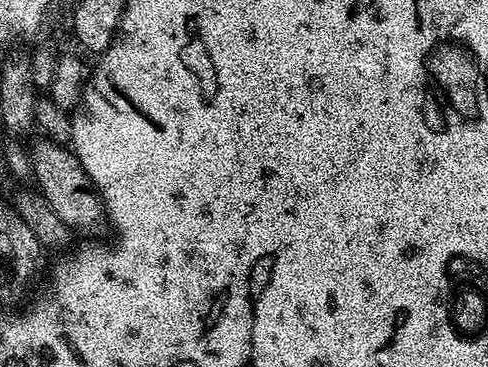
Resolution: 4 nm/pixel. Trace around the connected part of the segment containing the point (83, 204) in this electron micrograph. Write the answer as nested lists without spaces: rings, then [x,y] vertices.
[[[44,137],[37,139],[31,147],[31,171],[35,174],[34,186],[38,194],[42,195],[49,209],[67,226],[69,232],[87,235],[83,237],[99,237],[95,235],[101,234],[103,227],[105,231],[103,200],[92,187],[91,179],[83,172],[79,160],[60,144],[51,143]]]

